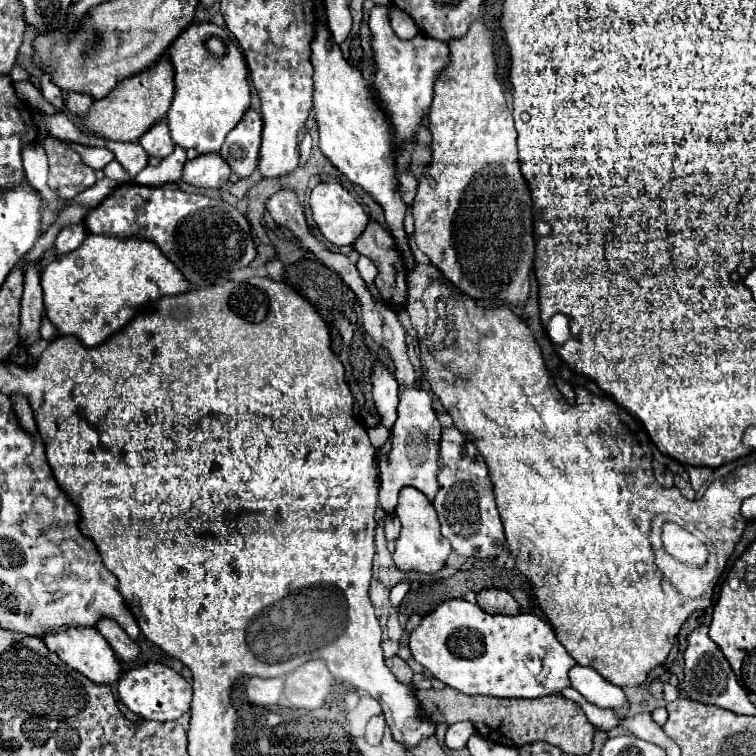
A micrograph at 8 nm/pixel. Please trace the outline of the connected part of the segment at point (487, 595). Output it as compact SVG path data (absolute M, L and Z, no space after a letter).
M482 589L478 593L478 605L486 613L504 613L504 615L518 615L520 607L514 601L514 597L502 589Z

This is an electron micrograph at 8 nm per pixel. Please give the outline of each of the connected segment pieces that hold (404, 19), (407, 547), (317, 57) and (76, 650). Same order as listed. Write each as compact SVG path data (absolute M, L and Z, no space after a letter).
M390 5L390 21L392 21L394 33L400 39L412 39L418 33L418 27L410 19L410 15L404 13L404 11L400 11L396 5Z
M404 487L400 491L396 517L402 523L402 533L396 541L396 551L392 555L392 559L396 563L396 569L404 571L404 573L418 571L418 573L426 573L426 575L432 575L432 573L440 571L446 565L446 559L452 553L452 547L440 535L440 523L438 523L436 511L434 511L432 503L426 499L426 495L420 493L418 489L414 489L414 487Z
M316 21L310 49L310 61L314 67L314 113L320 131L320 149L332 161L332 165L342 171L342 175L360 185L376 203L380 203L380 207L384 209L386 225L400 249L402 261L408 271L414 271L416 261L404 233L406 203L400 197L398 181L394 177L396 161L392 153L390 123L372 99L368 81L354 65L348 63L348 59L342 55L340 45L334 43L328 27L322 21Z
M68 629L68 631L60 631L54 635L44 637L44 643L50 651L54 651L66 665L70 665L74 671L82 673L84 677L88 677L94 683L102 683L102 685L116 685L120 675L122 675L122 667L120 661L116 659L112 647L106 643L106 639L96 631L96 629Z

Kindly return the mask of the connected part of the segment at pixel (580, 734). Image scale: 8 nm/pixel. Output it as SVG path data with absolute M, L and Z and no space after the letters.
M444 687L440 691L418 689L418 695L424 695L426 699L424 707L420 707L422 717L426 715L430 721L434 721L434 705L436 705L440 721L448 725L458 721L472 721L478 735L494 743L502 743L508 747L522 747L534 741L546 741L570 755L588 755L593 748L596 728L576 703L561 695L550 695L542 699L492 699L492 697L470 697L450 687Z

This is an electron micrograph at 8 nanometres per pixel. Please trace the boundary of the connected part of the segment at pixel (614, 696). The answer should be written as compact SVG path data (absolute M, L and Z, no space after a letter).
M574 665L570 669L570 681L576 691L580 691L590 703L598 707L608 707L608 709L620 709L626 703L626 695L620 687L608 683L606 679L600 677L600 673L592 667L582 667Z

